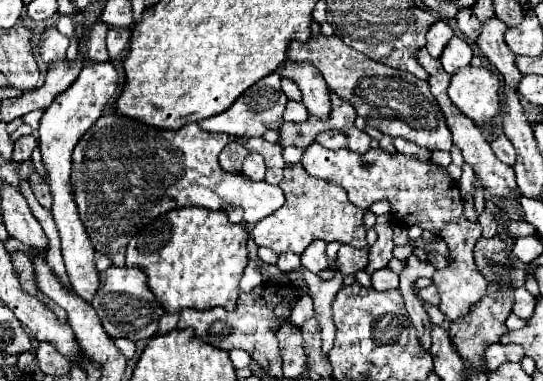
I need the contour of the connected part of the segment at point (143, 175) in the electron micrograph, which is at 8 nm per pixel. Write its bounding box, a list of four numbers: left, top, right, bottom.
[72,113,284,267]

